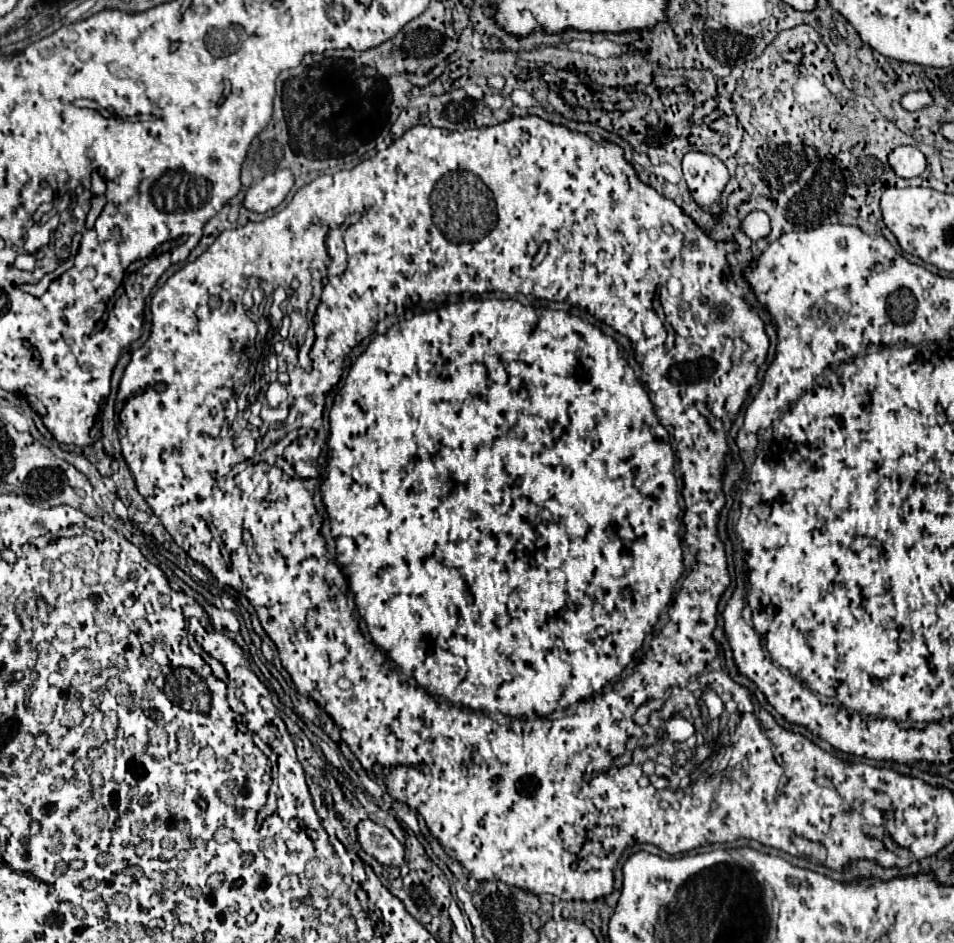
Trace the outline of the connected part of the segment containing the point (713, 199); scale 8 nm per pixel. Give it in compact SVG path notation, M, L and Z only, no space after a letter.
M690 151L682 159L682 169L684 169L684 179L696 203L702 205L706 211L718 215L720 193L730 181L726 165L716 155Z

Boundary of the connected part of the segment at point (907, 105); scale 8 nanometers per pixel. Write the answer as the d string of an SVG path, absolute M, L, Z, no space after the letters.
M910 91L910 93L906 93L902 97L900 103L902 103L902 107L906 111L918 111L918 109L922 109L922 107L932 103L932 95L928 91Z

